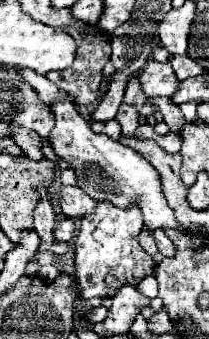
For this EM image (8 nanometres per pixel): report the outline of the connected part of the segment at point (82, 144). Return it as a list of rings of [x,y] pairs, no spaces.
[[[57,102],[51,108],[55,112],[55,126],[49,134],[51,146],[55,154],[75,170],[77,186],[81,190],[85,190],[93,200],[107,200],[115,206],[137,204],[143,212],[147,230],[175,228],[185,232],[185,228],[175,220],[175,214],[161,192],[159,172],[141,154],[123,146],[121,142],[111,140],[109,136],[95,134],[89,128],[89,122],[77,112],[73,102]]]

